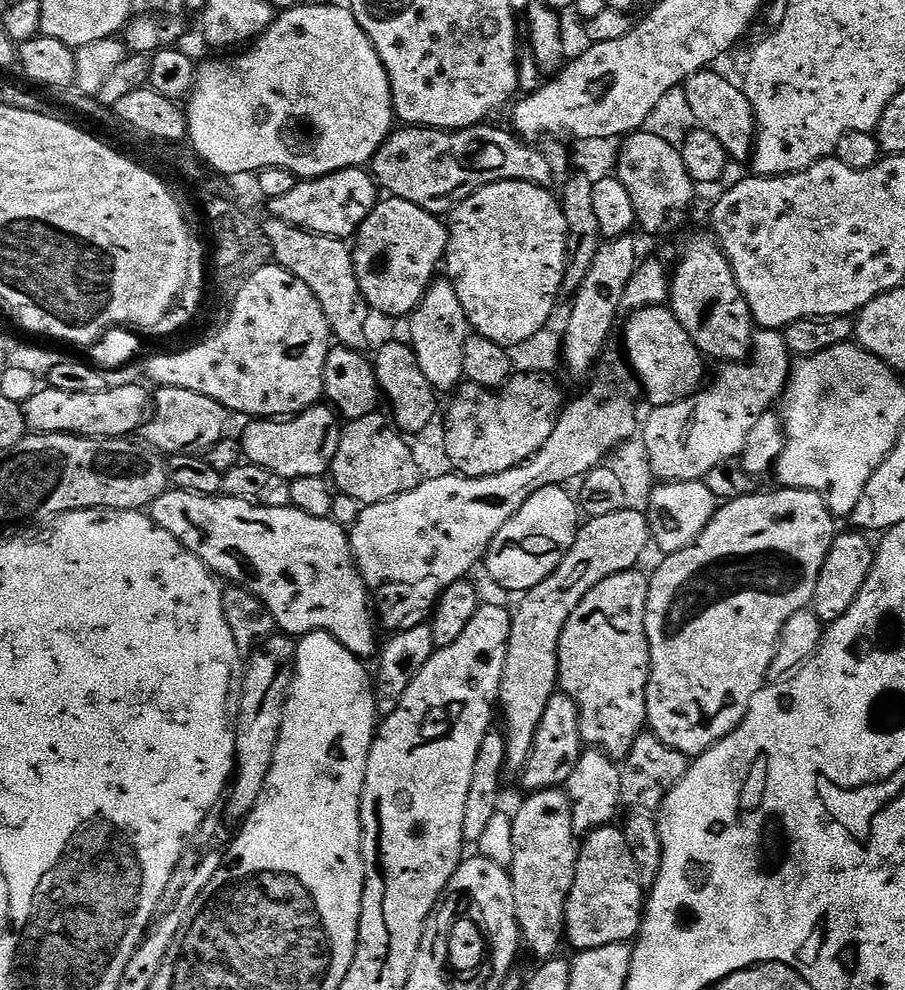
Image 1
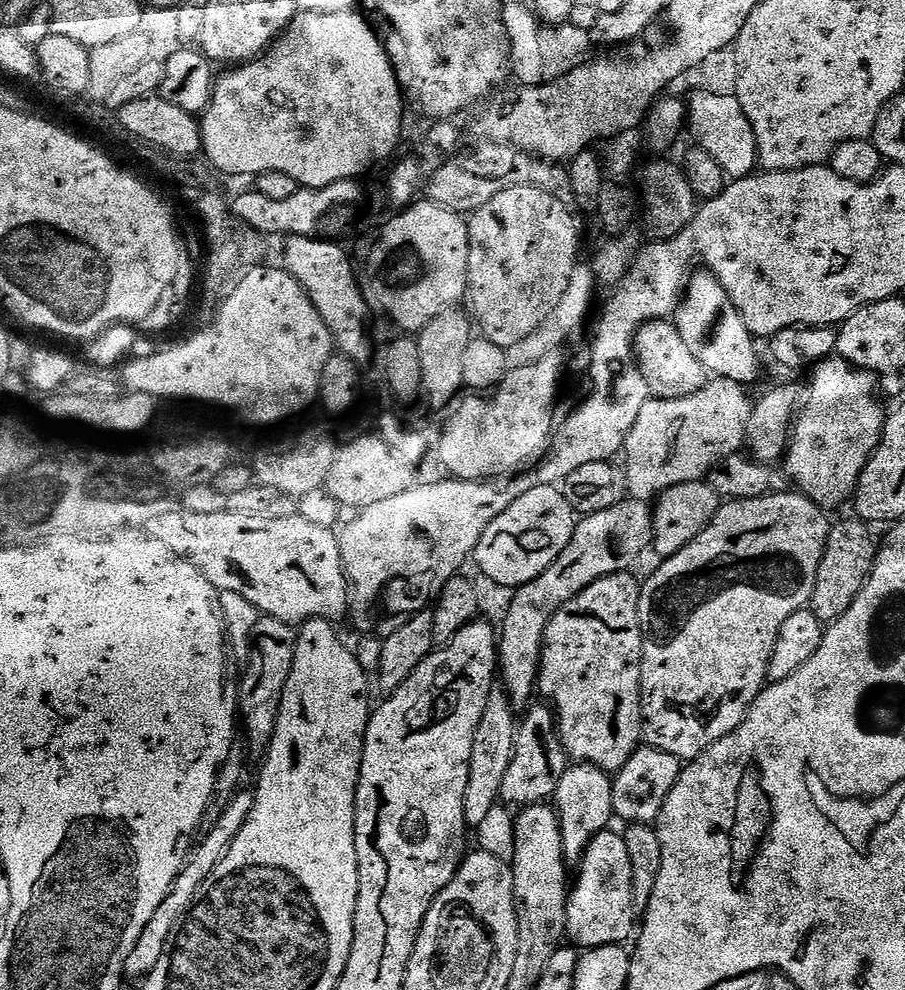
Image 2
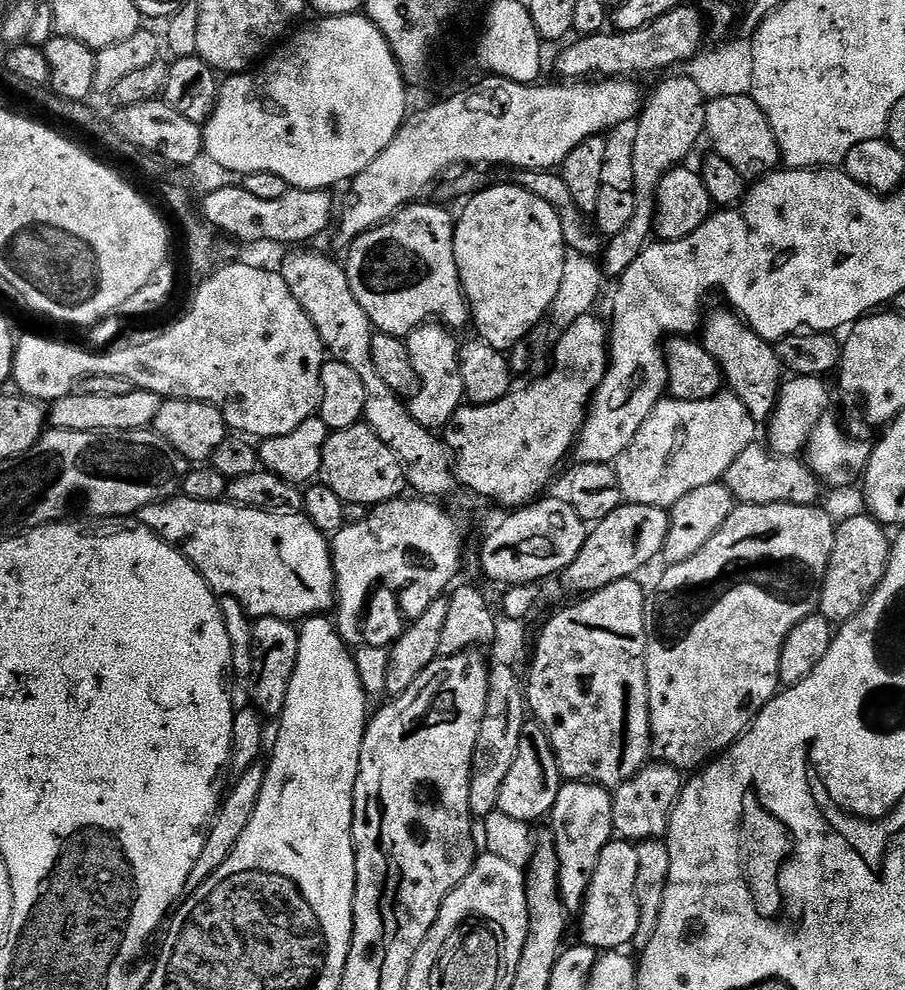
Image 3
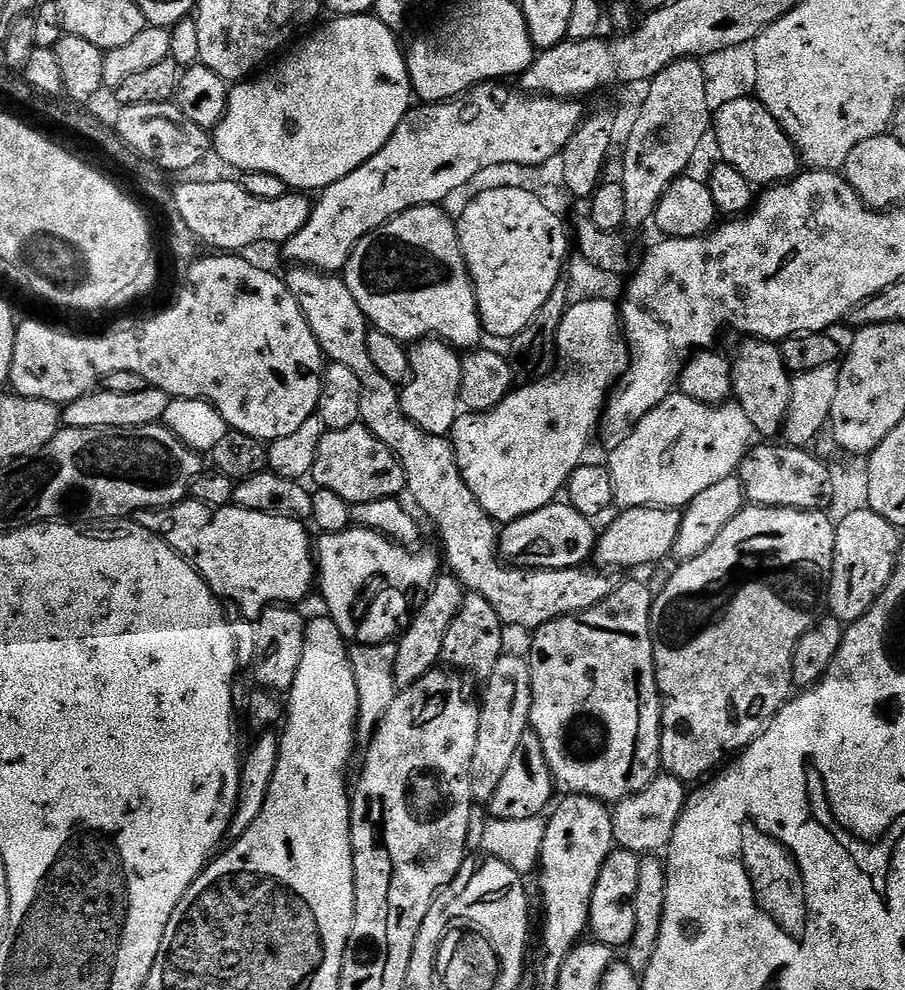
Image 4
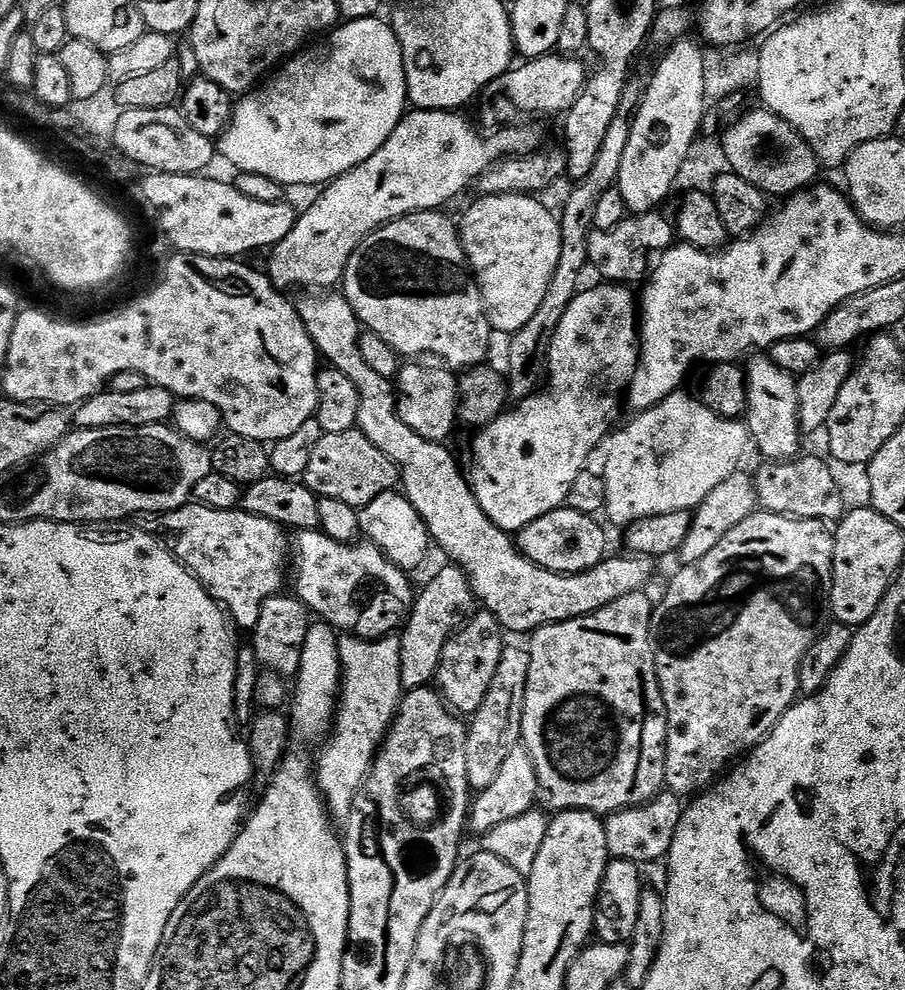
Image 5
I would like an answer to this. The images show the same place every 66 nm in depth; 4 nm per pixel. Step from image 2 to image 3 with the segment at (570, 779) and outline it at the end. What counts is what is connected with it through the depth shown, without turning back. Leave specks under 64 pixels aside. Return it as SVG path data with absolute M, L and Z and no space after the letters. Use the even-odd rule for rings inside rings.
M570 780L561 783L558 802L554 802L550 813L550 831L556 842L556 854L560 869L558 886L560 900L569 913L576 914L583 909L584 899L592 881L594 866L598 866L598 854L613 839L612 792L601 784L590 784L587 780Z

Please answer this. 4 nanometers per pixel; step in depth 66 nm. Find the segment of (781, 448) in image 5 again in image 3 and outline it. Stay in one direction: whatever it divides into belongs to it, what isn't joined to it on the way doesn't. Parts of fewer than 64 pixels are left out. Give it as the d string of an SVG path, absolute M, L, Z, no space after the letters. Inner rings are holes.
M727 311L707 313L702 324L704 349L718 362L732 395L737 396L757 422L767 422L771 420L772 411L776 409L776 400L780 397L780 355L769 341L762 339L753 328L749 328L735 311Z

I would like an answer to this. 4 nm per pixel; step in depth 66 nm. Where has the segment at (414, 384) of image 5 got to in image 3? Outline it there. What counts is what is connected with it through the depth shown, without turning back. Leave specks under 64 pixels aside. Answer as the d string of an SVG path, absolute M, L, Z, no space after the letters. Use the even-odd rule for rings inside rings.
M429 322L415 328L406 338L414 370L418 370L420 389L410 398L410 407L414 422L423 428L442 430L450 418L465 403L464 383L460 369L460 344L445 325Z

